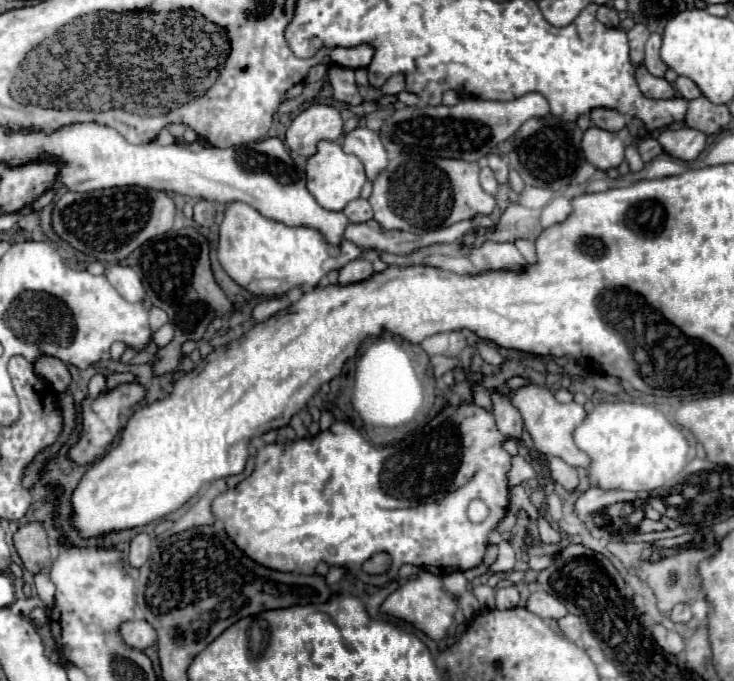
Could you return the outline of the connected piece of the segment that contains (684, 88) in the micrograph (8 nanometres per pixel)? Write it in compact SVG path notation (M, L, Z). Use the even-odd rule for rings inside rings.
M678 76L678 80L674 82L674 88L686 100L694 100L694 98L700 98L702 96L700 88L690 78L684 78L684 76Z

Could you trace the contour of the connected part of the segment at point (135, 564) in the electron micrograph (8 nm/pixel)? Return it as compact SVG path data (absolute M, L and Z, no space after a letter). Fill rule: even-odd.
M144 532L136 534L132 538L130 550L128 550L128 562L130 562L132 568L140 568L148 560L148 556L150 556L150 544L152 544L152 540Z

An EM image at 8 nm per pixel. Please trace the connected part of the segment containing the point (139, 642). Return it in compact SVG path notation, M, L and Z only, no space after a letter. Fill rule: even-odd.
M130 620L122 624L122 640L128 646L144 650L158 642L158 634L146 620Z

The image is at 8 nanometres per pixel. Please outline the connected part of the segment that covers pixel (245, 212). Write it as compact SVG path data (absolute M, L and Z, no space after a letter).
M234 202L226 206L226 216L220 226L218 260L228 276L246 288L248 292L264 298L284 296L296 286L316 288L320 278L332 270L340 270L348 262L362 258L364 248L350 240L340 246L330 246L322 242L322 236L312 228L290 228L280 222L268 220L258 214L252 206Z

